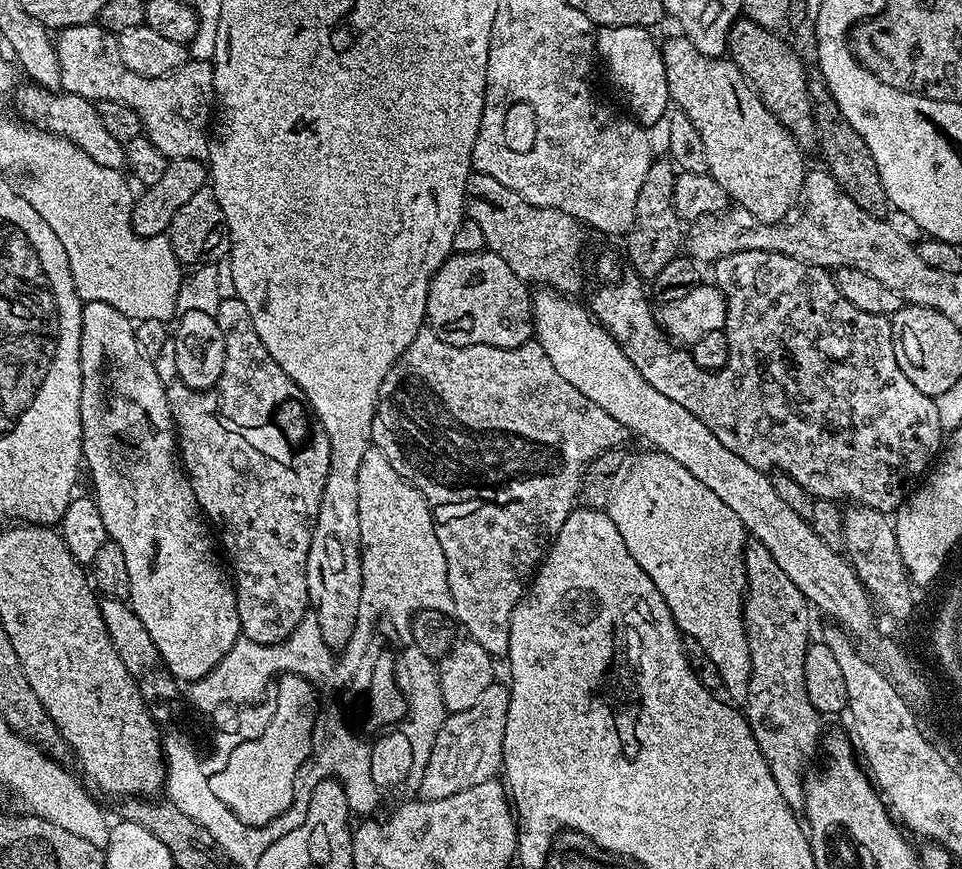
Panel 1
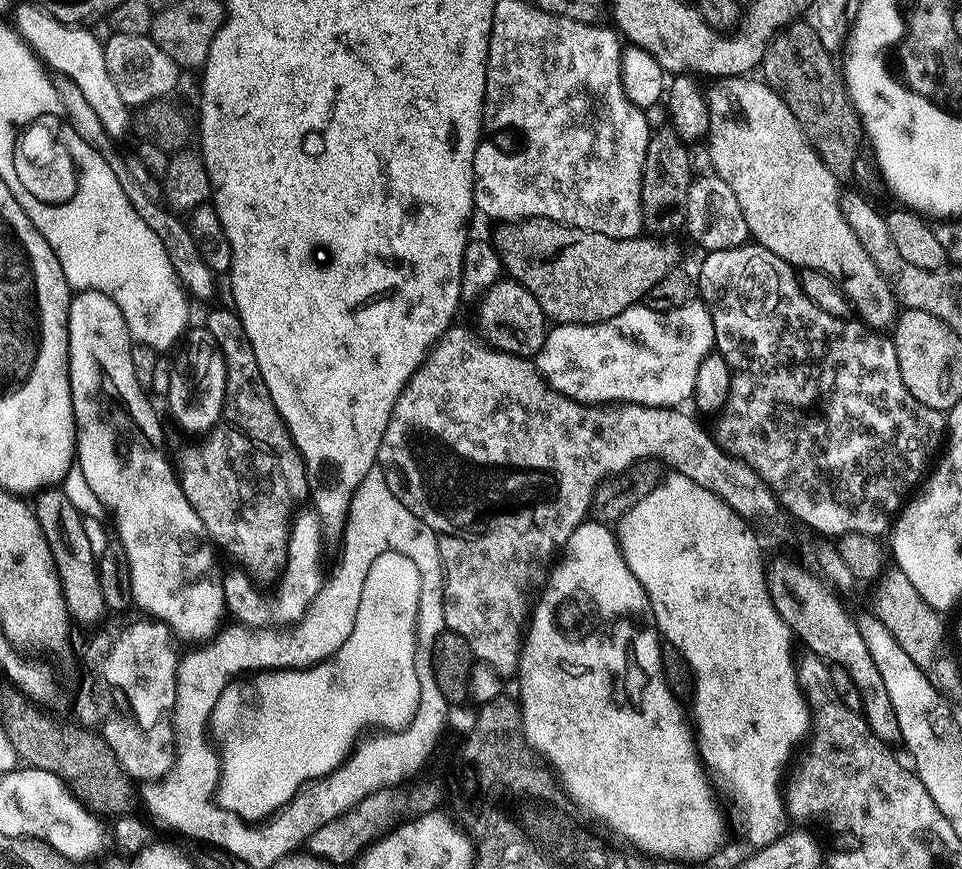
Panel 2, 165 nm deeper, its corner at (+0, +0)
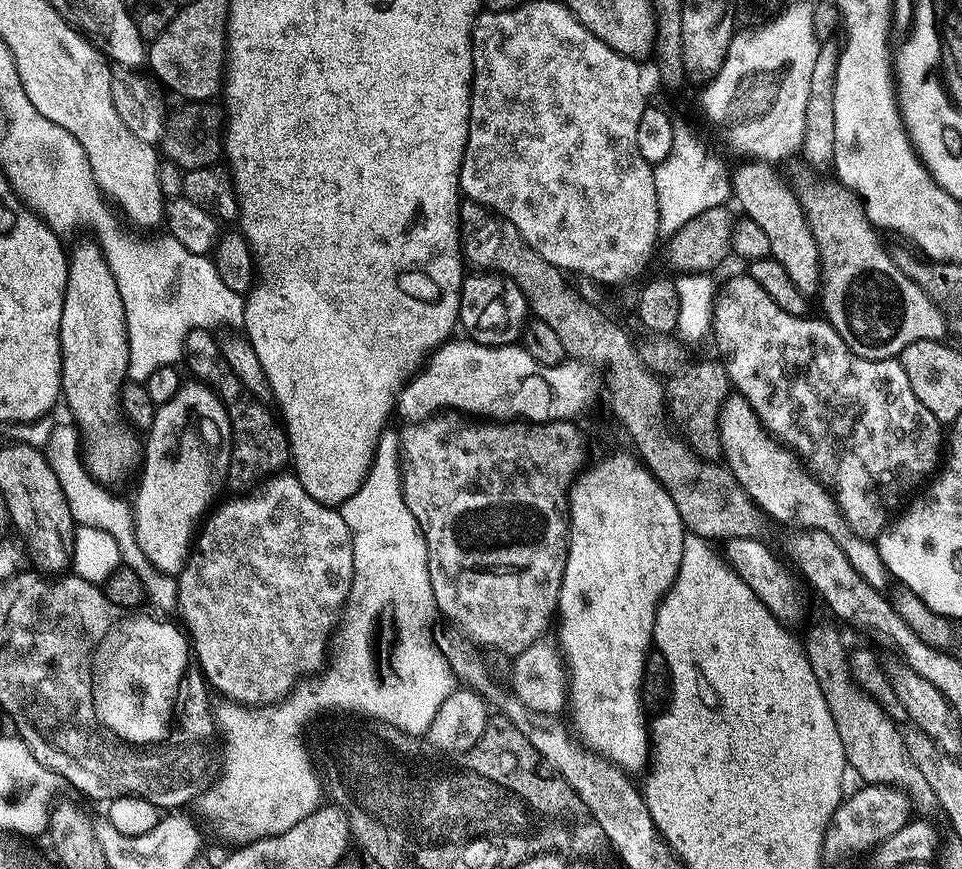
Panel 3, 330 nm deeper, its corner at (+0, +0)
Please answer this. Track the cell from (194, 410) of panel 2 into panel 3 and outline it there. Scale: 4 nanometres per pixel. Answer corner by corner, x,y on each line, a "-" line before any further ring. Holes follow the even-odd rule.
184,382
169,401
157,407
156,417
147,436
146,451
142,456
142,488
134,503
137,540
146,558
157,570
165,576
176,578
190,555
198,522
203,521
213,507
212,499
219,494
220,487
225,487
228,463
232,457
232,420
228,417
226,404
216,397
214,389
204,384

